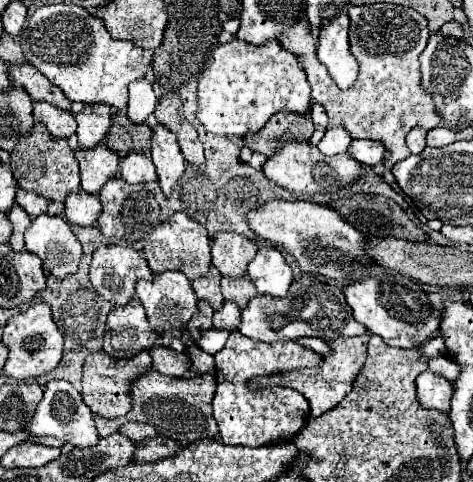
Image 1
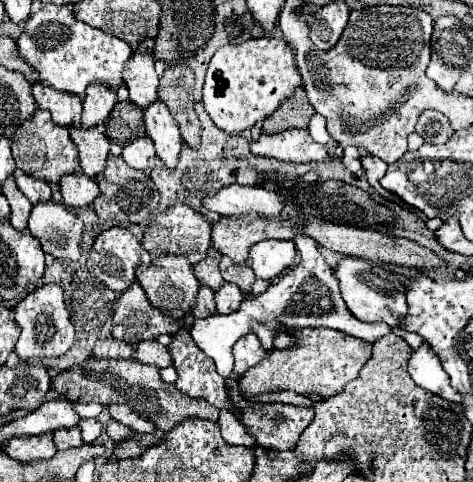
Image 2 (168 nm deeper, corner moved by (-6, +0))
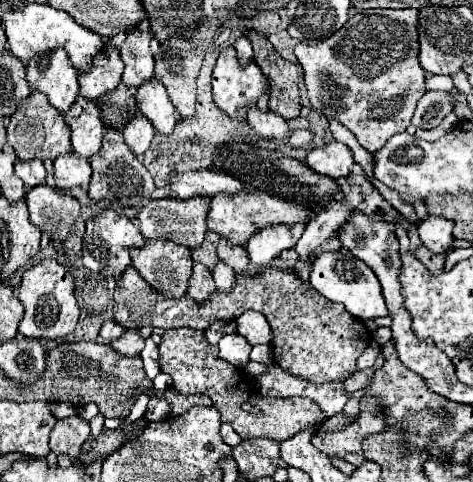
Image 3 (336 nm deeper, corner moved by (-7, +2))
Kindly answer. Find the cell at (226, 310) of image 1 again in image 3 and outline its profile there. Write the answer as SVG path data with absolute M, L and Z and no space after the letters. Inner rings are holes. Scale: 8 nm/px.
M219 260L219 262L213 266L211 274L213 274L213 278L215 278L215 284L217 284L217 290L219 290L219 292L229 292L229 290L233 288L233 284L235 284L235 272L233 272L233 268L229 268L225 262Z

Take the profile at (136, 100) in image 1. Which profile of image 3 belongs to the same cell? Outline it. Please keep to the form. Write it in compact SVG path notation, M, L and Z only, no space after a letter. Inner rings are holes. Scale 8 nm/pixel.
M139 28L127 32L125 42L121 44L121 60L125 64L123 80L129 86L141 86L147 78L153 78L153 54L149 48L151 34Z

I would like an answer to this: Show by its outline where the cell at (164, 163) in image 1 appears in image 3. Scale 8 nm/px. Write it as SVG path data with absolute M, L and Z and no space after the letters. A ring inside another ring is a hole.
M151 78L143 82L143 86L137 88L135 100L137 100L137 108L141 110L141 114L153 122L157 132L163 132L163 134L173 132L177 114L165 92L165 86L157 78Z

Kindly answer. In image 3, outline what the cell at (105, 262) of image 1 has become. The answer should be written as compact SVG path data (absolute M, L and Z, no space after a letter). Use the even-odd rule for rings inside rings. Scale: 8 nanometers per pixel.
M105 208L95 218L87 220L85 236L83 236L83 264L97 274L103 276L121 276L125 268L131 264L129 250L133 246L143 246L145 238L141 236L139 228L133 220L129 220L125 214L115 212L113 208Z

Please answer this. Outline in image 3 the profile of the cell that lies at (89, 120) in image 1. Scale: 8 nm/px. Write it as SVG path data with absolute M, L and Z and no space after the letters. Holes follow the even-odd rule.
M103 38L107 44L99 56L93 58L93 66L87 72L79 72L81 96L99 98L105 92L117 88L123 74L123 62L119 58L119 50L111 44L111 38Z

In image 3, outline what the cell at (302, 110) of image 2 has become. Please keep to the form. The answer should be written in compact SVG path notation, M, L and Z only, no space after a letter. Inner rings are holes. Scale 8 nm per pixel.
M247 32L247 38L253 44L255 62L259 64L271 86L269 108L281 114L285 120L299 116L301 104L299 104L299 88L297 88L297 80L299 80L297 66L283 60L265 36L257 32Z

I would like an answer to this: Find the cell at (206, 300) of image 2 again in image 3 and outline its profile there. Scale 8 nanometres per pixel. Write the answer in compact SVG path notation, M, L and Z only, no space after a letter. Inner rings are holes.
M195 264L193 266L193 274L191 274L191 280L189 280L187 292L189 292L189 296L193 296L199 302L207 300L215 292L213 276L203 264Z

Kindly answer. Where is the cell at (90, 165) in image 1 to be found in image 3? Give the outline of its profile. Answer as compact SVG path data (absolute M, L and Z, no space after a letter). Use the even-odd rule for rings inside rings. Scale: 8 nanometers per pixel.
M77 96L75 104L71 104L63 118L71 128L71 144L77 154L91 158L95 152L99 152L103 140L103 122L93 100Z

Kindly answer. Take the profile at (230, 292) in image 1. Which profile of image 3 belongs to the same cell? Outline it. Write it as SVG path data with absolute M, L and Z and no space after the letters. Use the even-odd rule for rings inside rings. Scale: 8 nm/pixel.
M219 238L217 256L219 256L225 264L229 264L237 274L243 272L243 270L247 268L247 264L249 264L249 256L247 256L245 248L239 246L239 244L233 244L233 242L225 240L225 238Z

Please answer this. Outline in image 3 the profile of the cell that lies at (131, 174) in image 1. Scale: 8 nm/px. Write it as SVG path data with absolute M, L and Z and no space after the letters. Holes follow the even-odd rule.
M137 112L123 128L125 144L131 148L131 152L135 152L135 156L143 156L147 152L153 136L155 136L155 128L149 120L145 120L141 112Z

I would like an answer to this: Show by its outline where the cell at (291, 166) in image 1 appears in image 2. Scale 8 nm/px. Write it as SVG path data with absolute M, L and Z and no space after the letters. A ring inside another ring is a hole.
M286 130L282 134L260 134L258 142L250 144L250 150L256 156L274 158L280 162L308 164L308 162L324 162L330 164L326 146L312 140L308 130Z

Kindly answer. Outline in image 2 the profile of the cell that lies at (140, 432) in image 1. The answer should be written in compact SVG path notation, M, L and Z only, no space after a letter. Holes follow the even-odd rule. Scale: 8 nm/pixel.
M110 420L110 422L108 422L106 432L108 432L108 436L110 436L114 442L122 442L122 440L126 440L126 438L130 438L130 436L134 434L132 428L128 428L128 426L124 426L124 424L116 422L116 420Z

